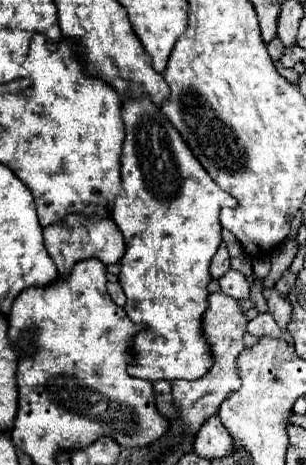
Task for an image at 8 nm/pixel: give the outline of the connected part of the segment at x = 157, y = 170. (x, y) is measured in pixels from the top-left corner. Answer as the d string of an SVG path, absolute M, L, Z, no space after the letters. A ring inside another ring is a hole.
M128 95L126 101L122 103L122 119L126 125L126 139L124 139L124 151L122 151L122 187L124 193L118 195L114 199L114 211L112 211L112 219L118 225L118 229L124 235L126 241L126 253L120 259L120 275L118 281L126 293L126 305L124 311L128 313L128 317L134 323L144 323L146 327L142 331L138 331L132 339L132 359L128 365L128 373L140 379L148 379L148 381L158 381L158 379L166 379L166 381L174 381L174 379L198 379L202 377L208 369L210 369L210 349L206 345L206 339L202 337L202 315L208 307L208 283L210 283L210 261L214 257L214 253L218 251L220 243L222 243L222 225L220 225L220 209L222 207L234 207L238 205L238 201L234 201L234 197L230 197L226 191L222 191L214 179L208 177L206 169L202 169L202 165L198 163L198 159L194 157L194 153L190 153L190 147L186 145L186 141L182 141L182 135L174 129L174 125L170 125L170 121L166 121L166 117L162 115L162 107L154 105L152 99L148 95Z

